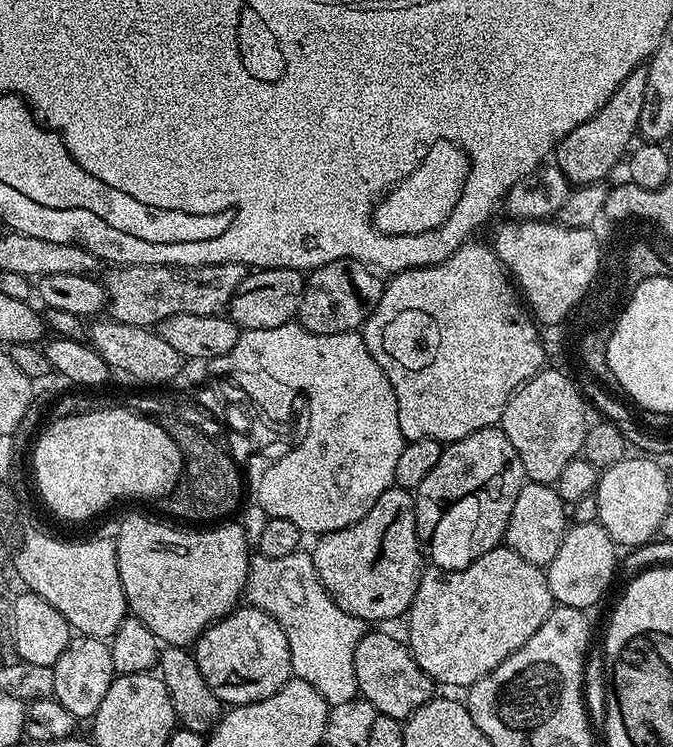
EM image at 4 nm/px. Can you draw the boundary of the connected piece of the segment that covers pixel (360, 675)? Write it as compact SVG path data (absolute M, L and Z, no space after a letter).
M365 631L354 650L354 674L356 686L361 697L370 701L381 716L389 716L398 721L405 721L428 700L433 699L434 681L420 669L418 662L412 657L412 652L403 639L395 640L388 632Z

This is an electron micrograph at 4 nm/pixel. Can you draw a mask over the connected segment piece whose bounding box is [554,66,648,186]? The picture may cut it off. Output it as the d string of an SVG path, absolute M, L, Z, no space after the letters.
M647 67L635 70L608 96L608 101L600 105L597 112L582 122L582 126L574 126L566 138L557 144L554 153L555 167L566 174L566 178L574 186L601 183L612 172L616 163L625 159L626 153L633 147L638 136L638 118L642 118L642 102L646 102Z

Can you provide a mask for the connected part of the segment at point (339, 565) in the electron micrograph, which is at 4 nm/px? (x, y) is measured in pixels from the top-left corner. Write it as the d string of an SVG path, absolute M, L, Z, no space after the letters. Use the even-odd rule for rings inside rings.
M395 486L386 490L358 522L346 526L342 530L325 532L315 541L316 549L310 555L318 570L318 578L324 589L334 598L346 614L365 622L371 620L396 620L405 615L414 602L414 594L420 585L422 571L422 549L420 536L416 532L416 498L409 489Z

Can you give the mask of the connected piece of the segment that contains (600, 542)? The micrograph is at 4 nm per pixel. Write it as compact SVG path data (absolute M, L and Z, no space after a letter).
M599 522L595 524L573 523L568 533L562 538L562 546L558 546L558 554L554 554L554 562L550 562L546 569L553 601L565 608L589 610L588 608L594 607L603 598L604 591L612 584L612 575L616 572L616 551L618 551L616 541L610 538L610 534Z

